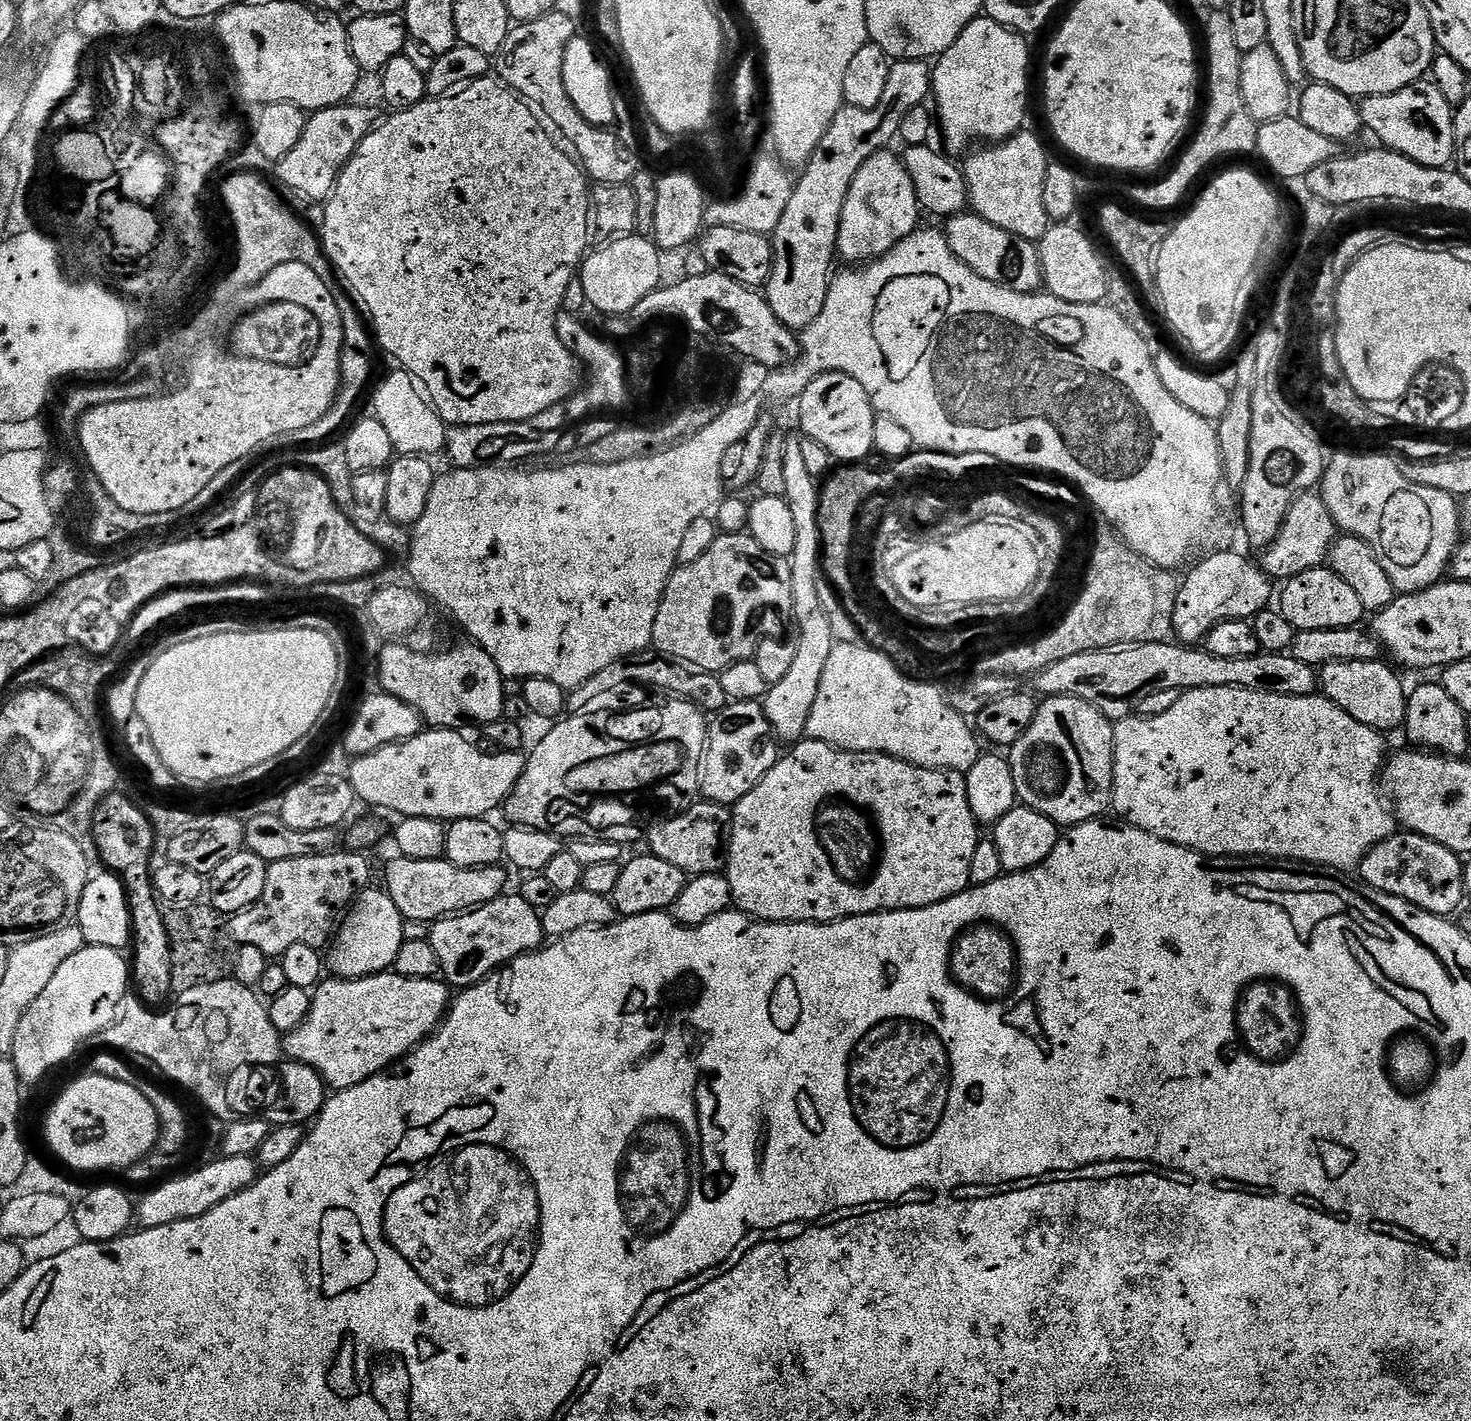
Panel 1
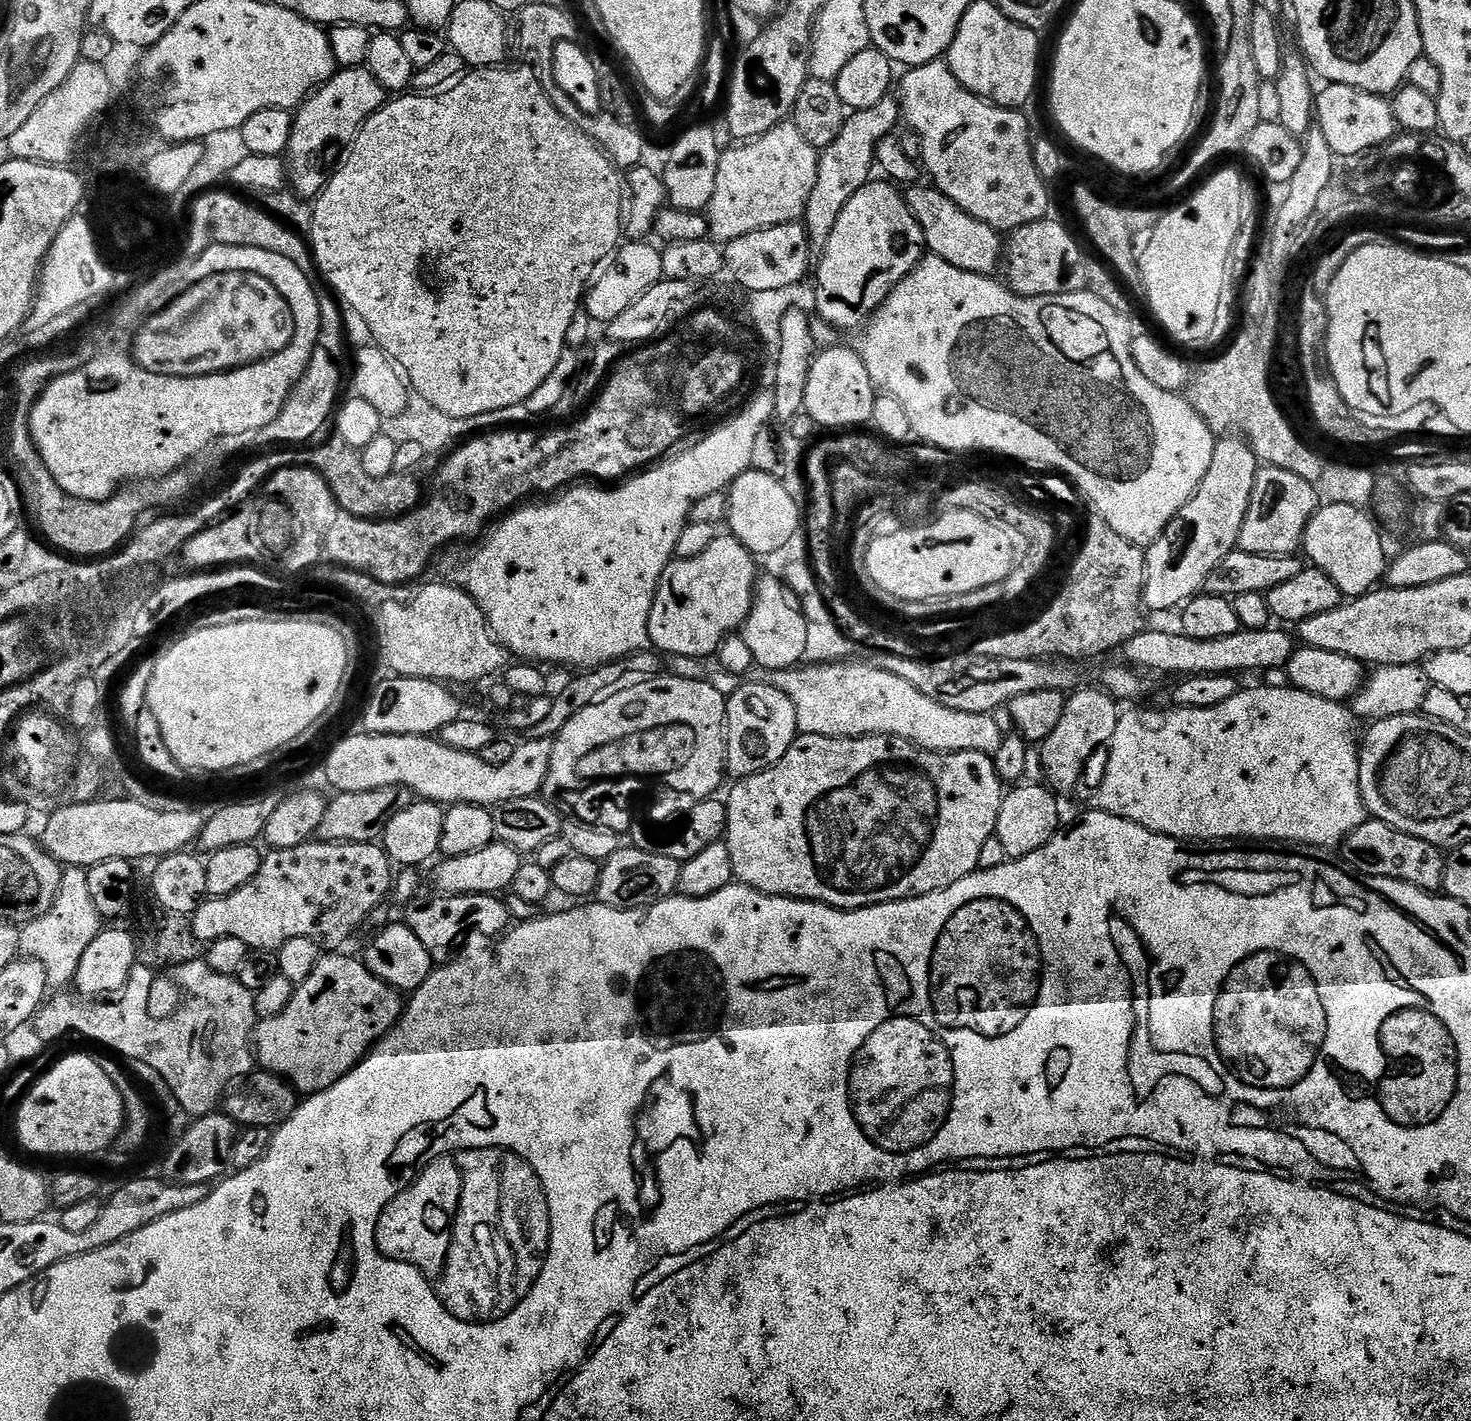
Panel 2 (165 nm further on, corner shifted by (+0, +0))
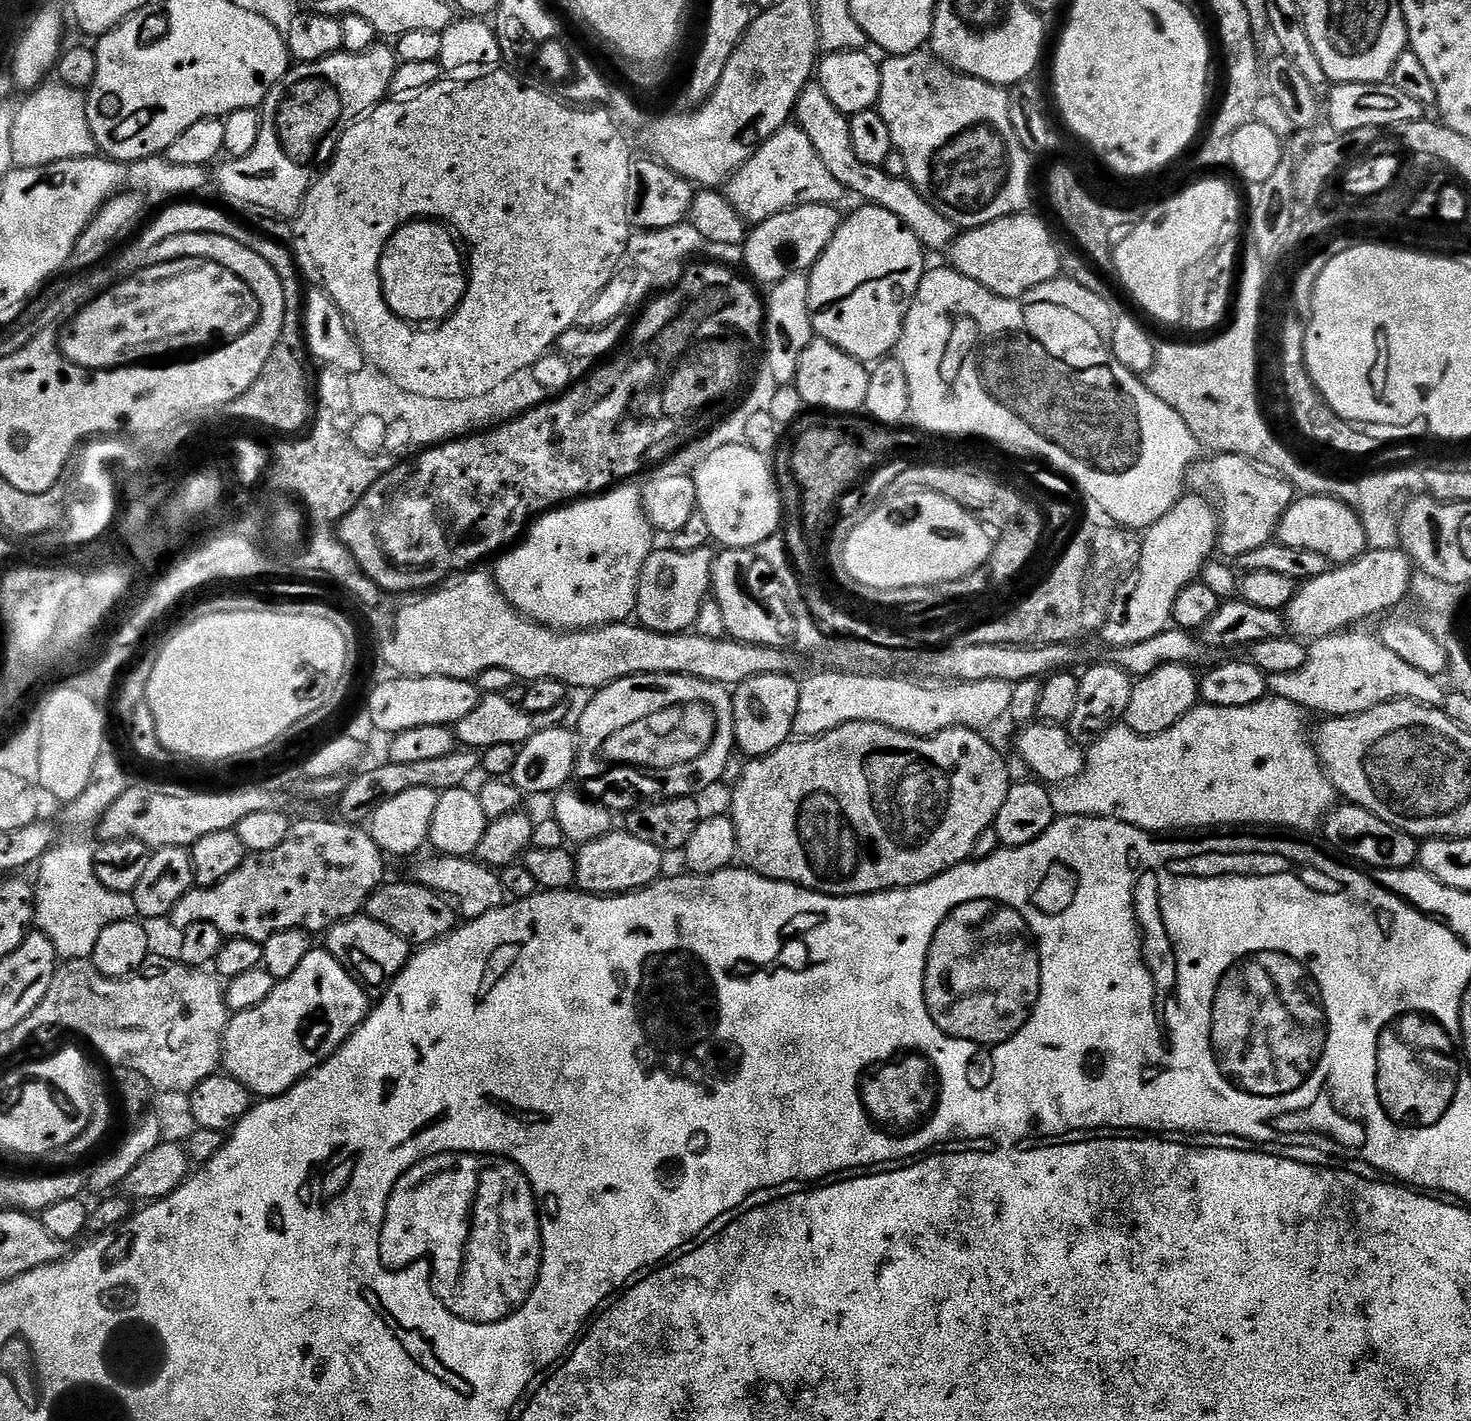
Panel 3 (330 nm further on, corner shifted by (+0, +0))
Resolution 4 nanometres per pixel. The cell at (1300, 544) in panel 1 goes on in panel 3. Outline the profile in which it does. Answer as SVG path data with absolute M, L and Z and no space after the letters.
M1216 454L1211 459L1204 472L1204 480L1216 491L1220 518L1219 555L1224 555L1221 556L1224 558L1239 558L1250 550L1258 550L1273 543L1274 537L1279 533L1282 518L1286 510L1290 510L1294 499L1292 485L1284 477L1265 470L1245 456Z

